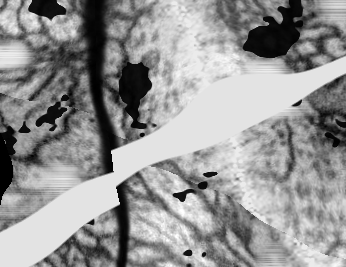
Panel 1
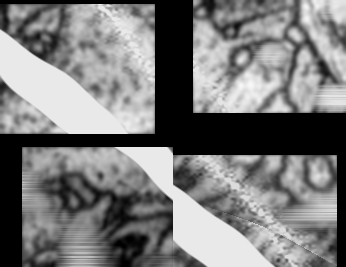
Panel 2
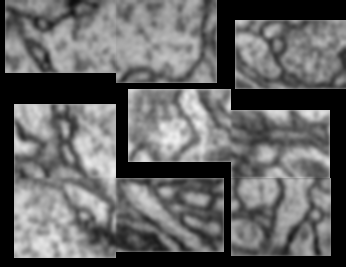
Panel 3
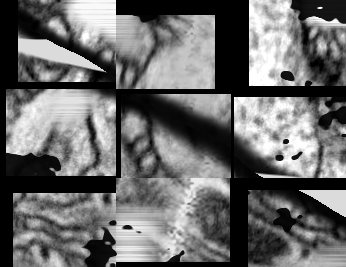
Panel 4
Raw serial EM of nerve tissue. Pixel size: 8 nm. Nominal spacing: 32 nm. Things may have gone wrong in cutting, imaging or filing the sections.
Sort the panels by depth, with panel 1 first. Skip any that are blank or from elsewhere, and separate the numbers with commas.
1, 4, 2, 3

